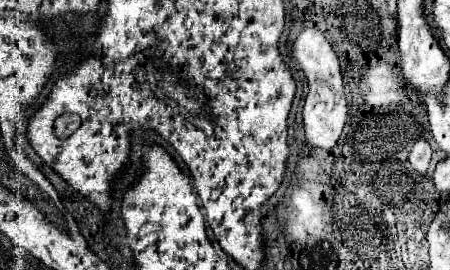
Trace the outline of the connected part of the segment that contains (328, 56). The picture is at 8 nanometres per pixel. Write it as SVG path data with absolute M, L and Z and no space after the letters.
M305 28L293 42L291 52L293 52L293 58L299 62L301 70L305 72L307 84L309 84L309 94L307 94L305 106L303 106L303 124L305 124L307 142L327 150L337 142L337 138L343 130L343 122L347 118L347 100L343 94L339 60L335 56L335 52L331 50L331 44L327 42L327 38L315 28Z

